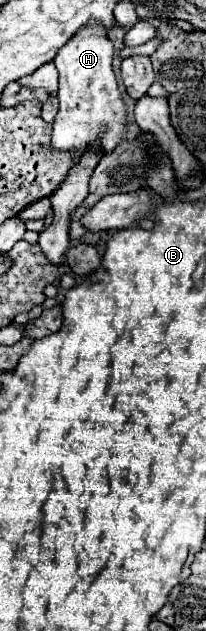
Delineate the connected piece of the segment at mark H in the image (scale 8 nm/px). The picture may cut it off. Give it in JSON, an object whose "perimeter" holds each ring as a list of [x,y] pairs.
{"perimeter":[[[95,19],[89,21],[85,27],[81,27],[55,55],[53,63],[59,71],[59,113],[53,121],[53,137],[51,145],[53,149],[61,151],[75,151],[77,159],[87,153],[87,145],[91,141],[99,141],[103,151],[109,153],[113,151],[121,137],[125,135],[125,103],[121,99],[113,69],[111,69],[111,59],[113,59],[113,43],[107,37],[107,29]]]}

